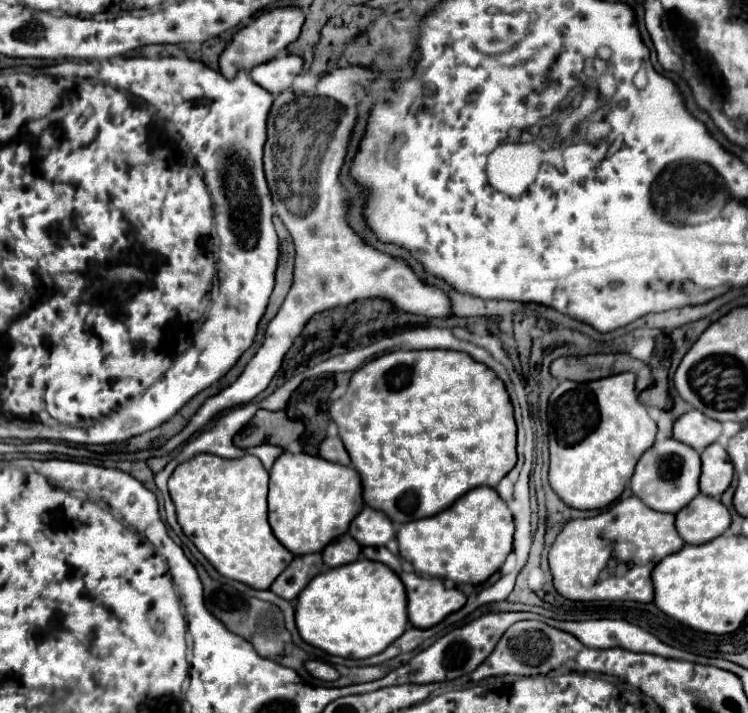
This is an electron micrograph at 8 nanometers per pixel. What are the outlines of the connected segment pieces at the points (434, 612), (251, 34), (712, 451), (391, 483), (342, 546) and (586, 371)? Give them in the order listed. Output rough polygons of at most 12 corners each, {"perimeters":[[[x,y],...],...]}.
{"perimeters":[[[412,573],[408,617],[428,629],[462,609],[466,595]],[[298,7],[262,13],[220,55],[220,73],[274,59],[298,39]],[[720,443],[702,453],[700,491],[722,495],[732,463]],[[384,353],[330,415],[366,505],[432,517],[516,465],[504,383]],[[342,535],[324,551],[326,567],[356,561],[362,553],[352,535]],[[628,353],[558,357],[550,373],[588,383],[632,371],[644,391],[650,367]]]}

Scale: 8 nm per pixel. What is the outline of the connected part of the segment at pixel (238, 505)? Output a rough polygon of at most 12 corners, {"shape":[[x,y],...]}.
{"shape":[[196,455],[168,481],[214,569],[270,589],[294,555],[256,457]]}

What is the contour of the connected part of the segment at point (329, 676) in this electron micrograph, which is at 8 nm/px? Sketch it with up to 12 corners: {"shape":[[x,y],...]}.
{"shape":[[310,659],[306,671],[320,681],[338,679],[336,669],[324,661]]}

